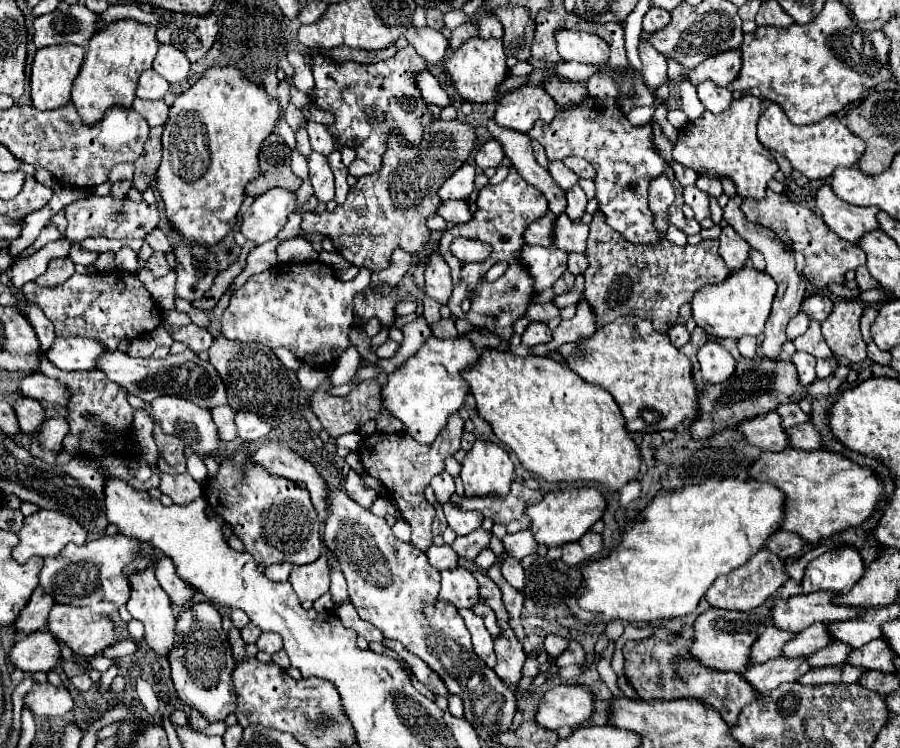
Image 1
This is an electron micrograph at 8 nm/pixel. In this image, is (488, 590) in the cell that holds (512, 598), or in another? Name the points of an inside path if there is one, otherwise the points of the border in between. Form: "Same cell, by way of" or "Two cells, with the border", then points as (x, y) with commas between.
Two cells, with the border (487, 572), (487, 575), (502, 591), (502, 600), (510, 617), (509, 622)

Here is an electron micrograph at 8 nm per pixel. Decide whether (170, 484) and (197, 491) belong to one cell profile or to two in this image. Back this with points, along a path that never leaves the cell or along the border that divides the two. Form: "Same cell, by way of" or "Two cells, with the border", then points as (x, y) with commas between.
Same cell, by way of (183, 494)

